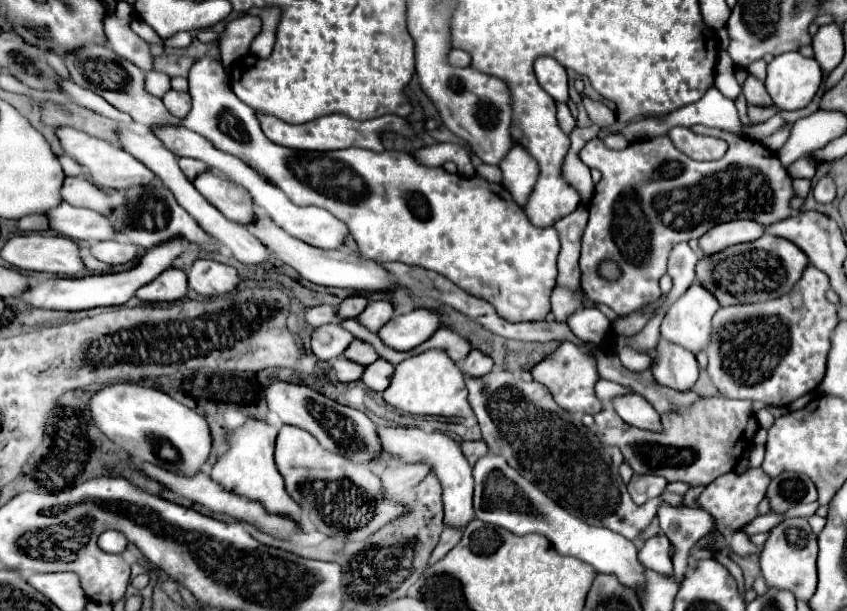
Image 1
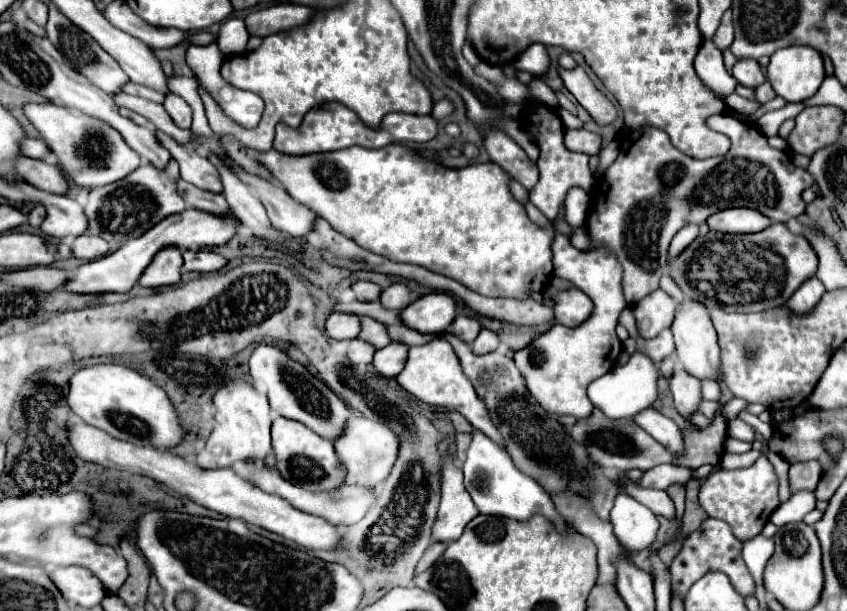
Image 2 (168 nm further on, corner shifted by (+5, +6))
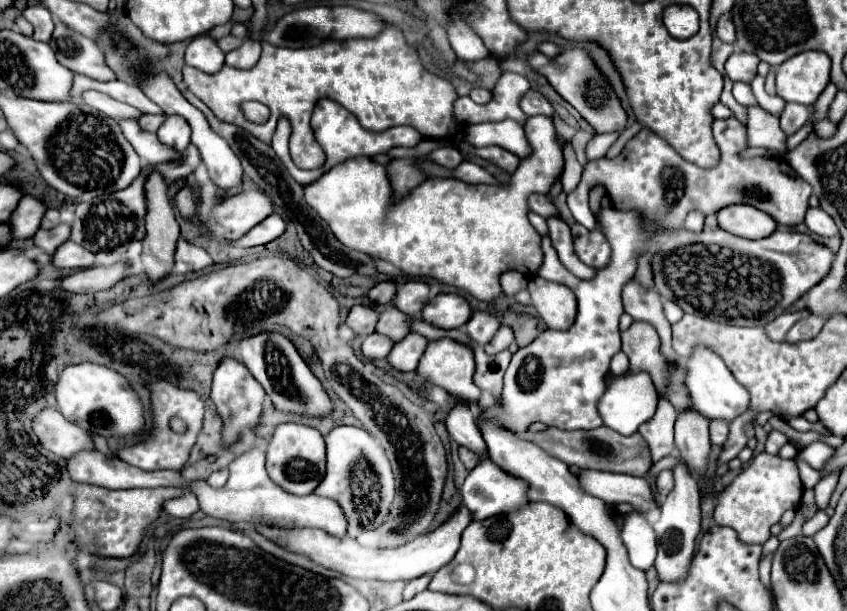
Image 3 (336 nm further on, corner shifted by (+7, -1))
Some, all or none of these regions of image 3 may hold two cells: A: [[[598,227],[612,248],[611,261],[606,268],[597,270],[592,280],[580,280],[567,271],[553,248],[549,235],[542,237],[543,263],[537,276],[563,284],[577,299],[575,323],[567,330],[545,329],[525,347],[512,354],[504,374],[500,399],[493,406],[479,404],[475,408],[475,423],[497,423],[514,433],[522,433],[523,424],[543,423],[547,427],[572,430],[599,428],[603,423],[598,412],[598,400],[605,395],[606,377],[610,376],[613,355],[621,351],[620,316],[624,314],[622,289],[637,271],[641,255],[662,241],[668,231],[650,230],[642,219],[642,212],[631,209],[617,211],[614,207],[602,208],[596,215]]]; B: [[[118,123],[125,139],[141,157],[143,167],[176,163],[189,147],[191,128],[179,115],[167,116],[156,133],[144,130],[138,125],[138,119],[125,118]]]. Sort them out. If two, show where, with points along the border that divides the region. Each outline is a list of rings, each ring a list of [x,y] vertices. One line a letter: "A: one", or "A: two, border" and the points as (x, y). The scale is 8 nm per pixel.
A: one
B: two, border (156, 133), (155, 135), (163, 143), (180, 153)

